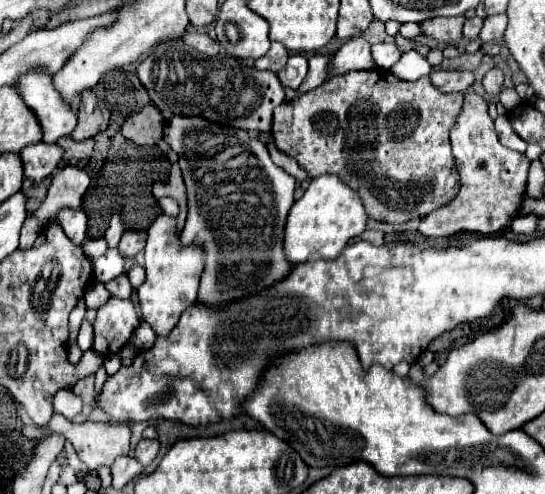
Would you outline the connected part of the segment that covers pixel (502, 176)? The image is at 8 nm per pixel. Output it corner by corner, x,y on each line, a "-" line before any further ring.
464,95
462,109
450,129
450,143
460,177
460,189
450,203
426,215
418,231
426,237
450,237
458,231
494,235
502,227
508,227
518,217
518,209
526,195
528,157
500,145
494,121
488,115
488,105
480,95

